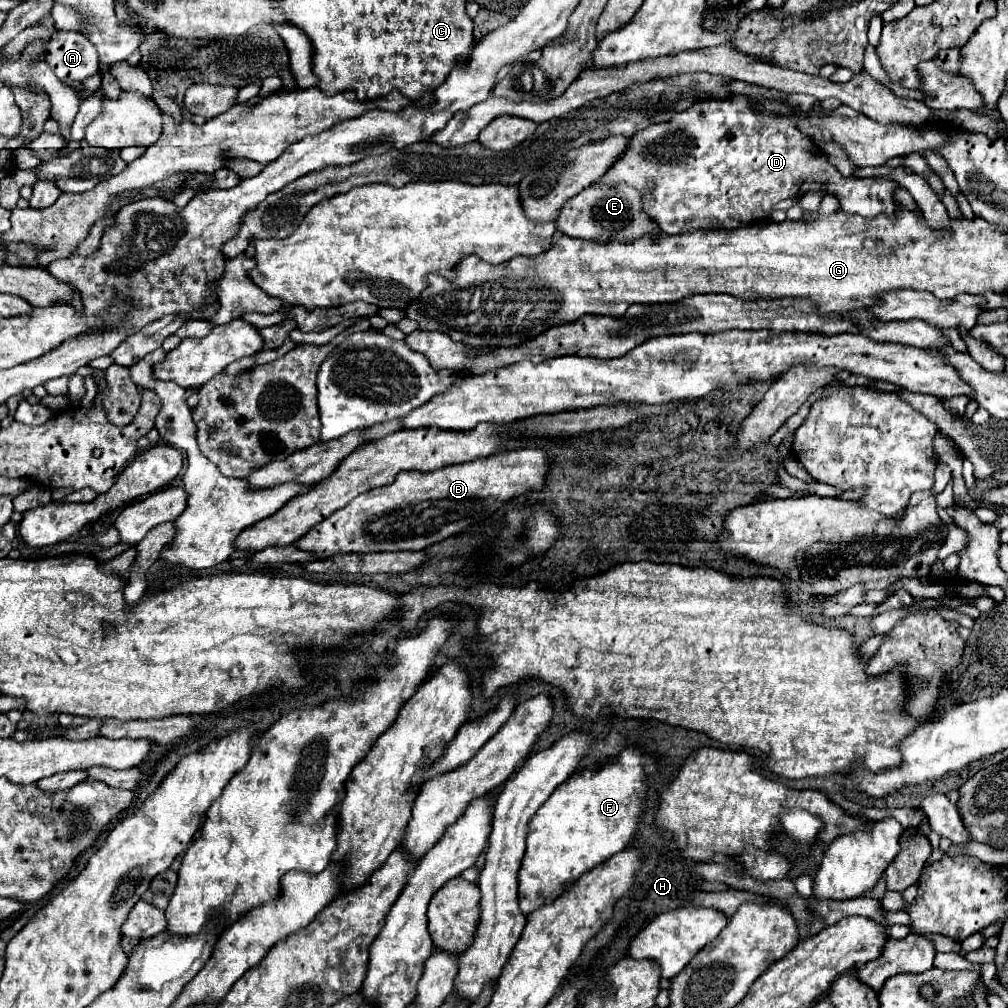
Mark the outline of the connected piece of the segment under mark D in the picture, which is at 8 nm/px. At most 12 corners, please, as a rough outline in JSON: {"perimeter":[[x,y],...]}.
{"perimeter":[[744,96],[638,132],[626,180],[666,234],[740,228],[804,190],[864,218],[890,176],[844,178]]}

